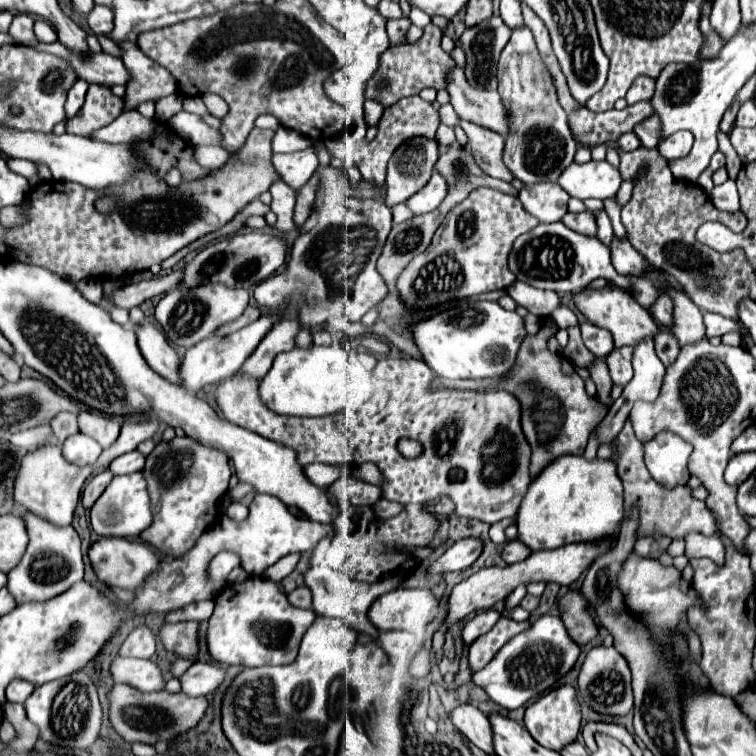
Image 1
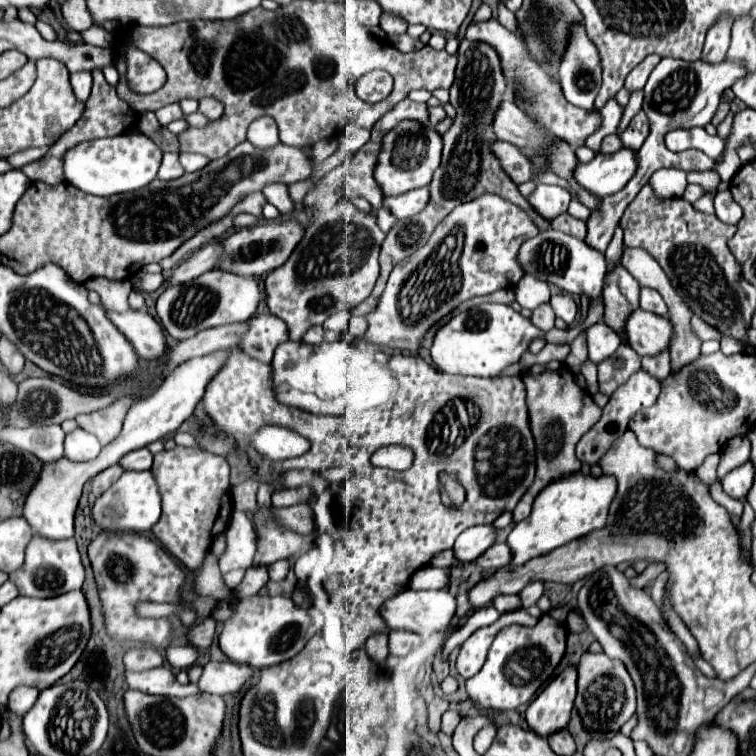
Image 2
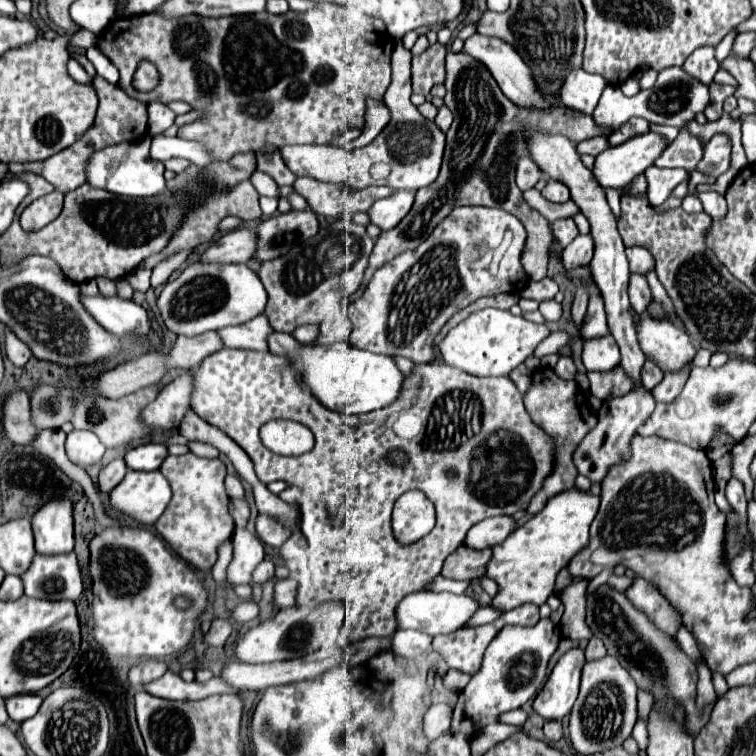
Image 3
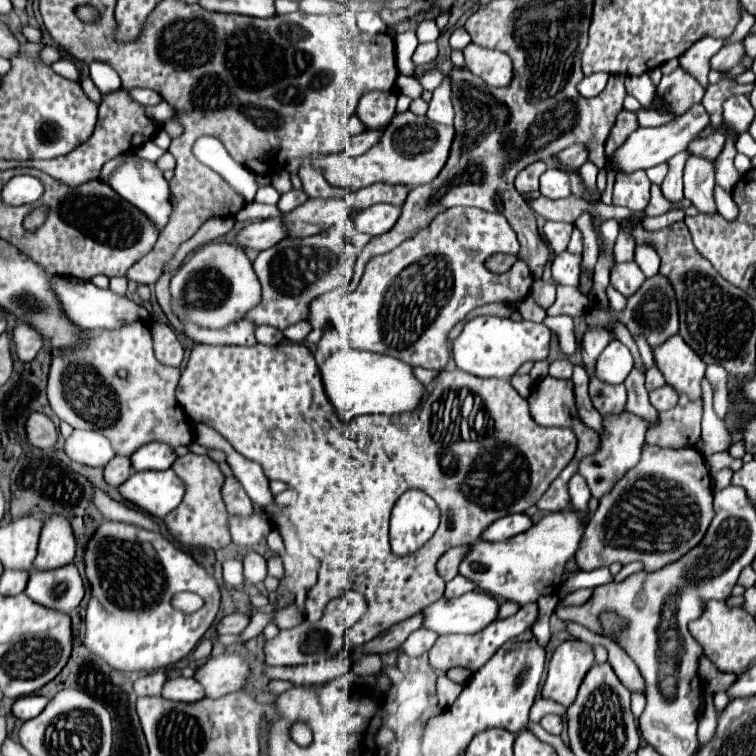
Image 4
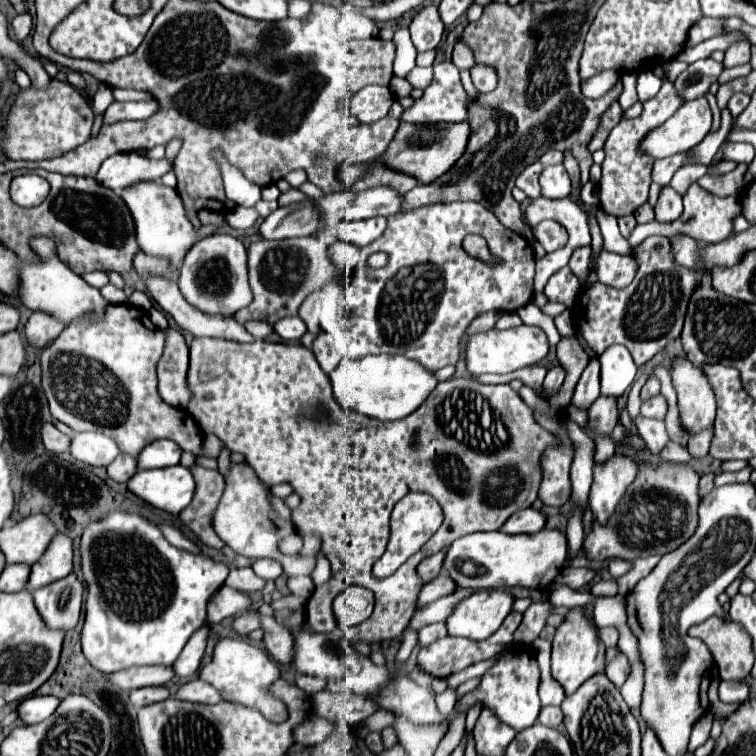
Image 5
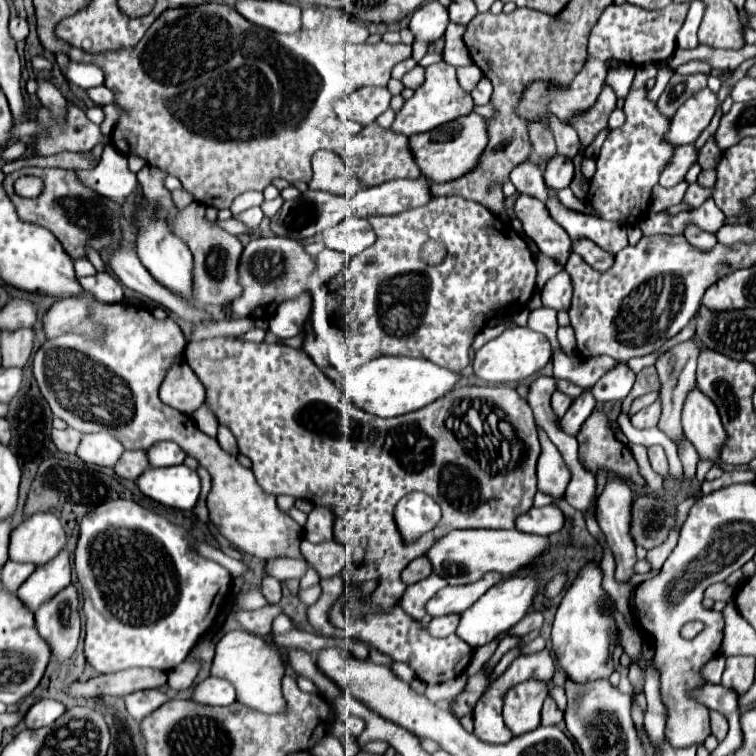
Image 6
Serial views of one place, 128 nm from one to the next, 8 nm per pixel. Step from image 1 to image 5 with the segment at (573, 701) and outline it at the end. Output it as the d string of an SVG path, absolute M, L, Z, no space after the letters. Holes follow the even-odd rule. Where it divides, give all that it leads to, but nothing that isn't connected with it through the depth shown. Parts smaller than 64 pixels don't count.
M582 606L570 608L570 612L564 616L564 622L556 628L556 634L552 640L552 676L562 684L566 694L576 692L588 678L604 672L600 662L596 662L598 650L600 650L598 628L586 616L586 610Z

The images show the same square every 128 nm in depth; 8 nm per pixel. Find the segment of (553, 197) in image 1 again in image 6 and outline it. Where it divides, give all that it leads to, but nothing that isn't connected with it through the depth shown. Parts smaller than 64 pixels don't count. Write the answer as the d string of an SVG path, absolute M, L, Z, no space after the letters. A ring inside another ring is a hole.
M560 154L550 158L544 170L546 186L560 190L560 188L566 188L572 182L572 178L574 178L574 160L568 160L566 156L560 156Z

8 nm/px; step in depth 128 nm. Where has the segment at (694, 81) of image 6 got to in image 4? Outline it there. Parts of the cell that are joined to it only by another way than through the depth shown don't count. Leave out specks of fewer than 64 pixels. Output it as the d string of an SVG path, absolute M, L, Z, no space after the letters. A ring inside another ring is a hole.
M740 42L736 44L730 44L730 46L724 46L718 54L714 54L710 58L710 70L718 70L720 74L732 70L744 56L744 48Z

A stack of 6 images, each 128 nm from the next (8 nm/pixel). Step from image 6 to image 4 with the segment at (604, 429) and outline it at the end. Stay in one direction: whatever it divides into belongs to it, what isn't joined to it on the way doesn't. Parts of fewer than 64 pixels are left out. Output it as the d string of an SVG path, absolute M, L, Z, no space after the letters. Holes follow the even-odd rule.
M592 378L590 380L590 398L592 398L594 408L602 416L620 414L626 404L626 390L624 390L624 384L610 386L598 378Z

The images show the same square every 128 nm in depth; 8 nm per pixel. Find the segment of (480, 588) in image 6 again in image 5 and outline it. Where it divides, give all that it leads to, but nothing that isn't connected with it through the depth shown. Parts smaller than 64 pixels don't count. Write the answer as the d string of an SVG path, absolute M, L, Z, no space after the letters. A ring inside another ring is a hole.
M458 588L452 596L444 596L444 598L436 600L436 602L432 602L432 604L426 604L424 608L420 608L420 610L412 616L412 620L410 620L412 628L414 628L414 630L420 630L420 628L424 628L424 626L428 626L428 624L446 620L446 618L450 616L452 608L456 608L456 602L464 600L464 596L472 596L472 592L476 592L476 590L474 590L474 588Z

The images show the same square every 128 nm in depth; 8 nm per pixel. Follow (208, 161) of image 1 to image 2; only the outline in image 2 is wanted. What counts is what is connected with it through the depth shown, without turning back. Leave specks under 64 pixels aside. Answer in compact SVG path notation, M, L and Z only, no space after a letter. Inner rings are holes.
M182 152L180 154L180 164L186 172L196 172L200 168L204 168L208 164L208 158L206 156L200 156L200 154L188 154L188 152Z

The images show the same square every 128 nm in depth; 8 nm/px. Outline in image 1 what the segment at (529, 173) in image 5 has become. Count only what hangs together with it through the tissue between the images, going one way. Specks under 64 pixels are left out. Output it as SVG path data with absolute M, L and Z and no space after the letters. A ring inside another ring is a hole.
M470 124L470 128L464 128L472 146L472 154L480 168L494 178L512 182L514 176L504 168L504 162L500 156L504 154L504 138L496 132L488 132L488 128L480 128L476 124Z

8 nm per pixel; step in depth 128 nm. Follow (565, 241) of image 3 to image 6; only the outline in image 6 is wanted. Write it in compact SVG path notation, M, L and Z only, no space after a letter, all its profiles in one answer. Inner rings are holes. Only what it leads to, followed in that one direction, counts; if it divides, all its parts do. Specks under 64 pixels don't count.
M520 194L514 202L514 214L522 222L524 234L536 242L538 250L564 266L570 256L572 240L564 232L564 228L560 228L558 222L548 216L548 208L544 208L544 202Z

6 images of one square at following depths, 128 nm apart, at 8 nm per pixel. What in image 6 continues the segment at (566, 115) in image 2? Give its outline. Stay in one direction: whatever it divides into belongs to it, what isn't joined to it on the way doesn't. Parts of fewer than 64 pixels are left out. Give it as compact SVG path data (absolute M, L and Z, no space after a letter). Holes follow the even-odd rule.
M482 78L478 82L478 86L472 90L472 100L476 106L482 106L482 104L490 102L490 96L492 96L492 84L488 78Z

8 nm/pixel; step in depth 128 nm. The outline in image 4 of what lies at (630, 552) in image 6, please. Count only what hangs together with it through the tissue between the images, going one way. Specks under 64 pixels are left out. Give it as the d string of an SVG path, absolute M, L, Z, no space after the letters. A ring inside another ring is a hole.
M622 412L620 416L606 416L604 418L604 432L602 432L602 438L600 438L600 450L588 458L584 458L580 462L580 468L578 472L586 478L586 484L592 492L594 498L600 500L600 496L606 496L616 480L620 480L620 476L624 476L628 470L632 470L638 460L640 460L640 452L642 452L642 446L644 446L644 434L646 434L646 422L628 414L628 412Z

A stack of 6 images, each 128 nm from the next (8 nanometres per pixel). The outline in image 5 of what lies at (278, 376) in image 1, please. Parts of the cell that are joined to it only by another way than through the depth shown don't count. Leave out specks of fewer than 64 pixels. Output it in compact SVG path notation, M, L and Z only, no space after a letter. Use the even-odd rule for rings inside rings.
M250 320L250 322L244 324L244 326L246 326L246 330L248 330L252 336L256 336L258 340L266 338L266 336L272 332L272 326L270 326L270 324L266 324L266 322L258 322L258 320ZM378 354L366 356L362 360L342 360L338 368L330 374L336 400L346 408L358 414L378 418L378 420L400 420L412 414L436 388L438 378L432 370L408 360L406 356Z

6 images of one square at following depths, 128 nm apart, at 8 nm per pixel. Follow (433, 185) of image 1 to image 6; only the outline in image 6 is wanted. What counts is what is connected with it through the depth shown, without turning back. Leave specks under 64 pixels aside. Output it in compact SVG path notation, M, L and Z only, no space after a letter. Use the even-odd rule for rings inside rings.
M348 218L336 224L334 228L326 230L322 234L322 242L330 250L344 252L346 256L356 256L368 246L372 246L376 240L376 234L372 232L370 224L362 218Z

